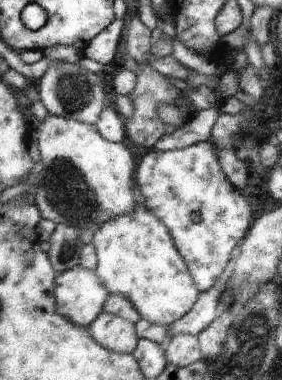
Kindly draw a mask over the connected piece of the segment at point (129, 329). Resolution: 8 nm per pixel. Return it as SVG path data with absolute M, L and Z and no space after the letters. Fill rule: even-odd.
M102 311L87 328L97 344L121 354L132 353L140 341L133 322L105 311Z

